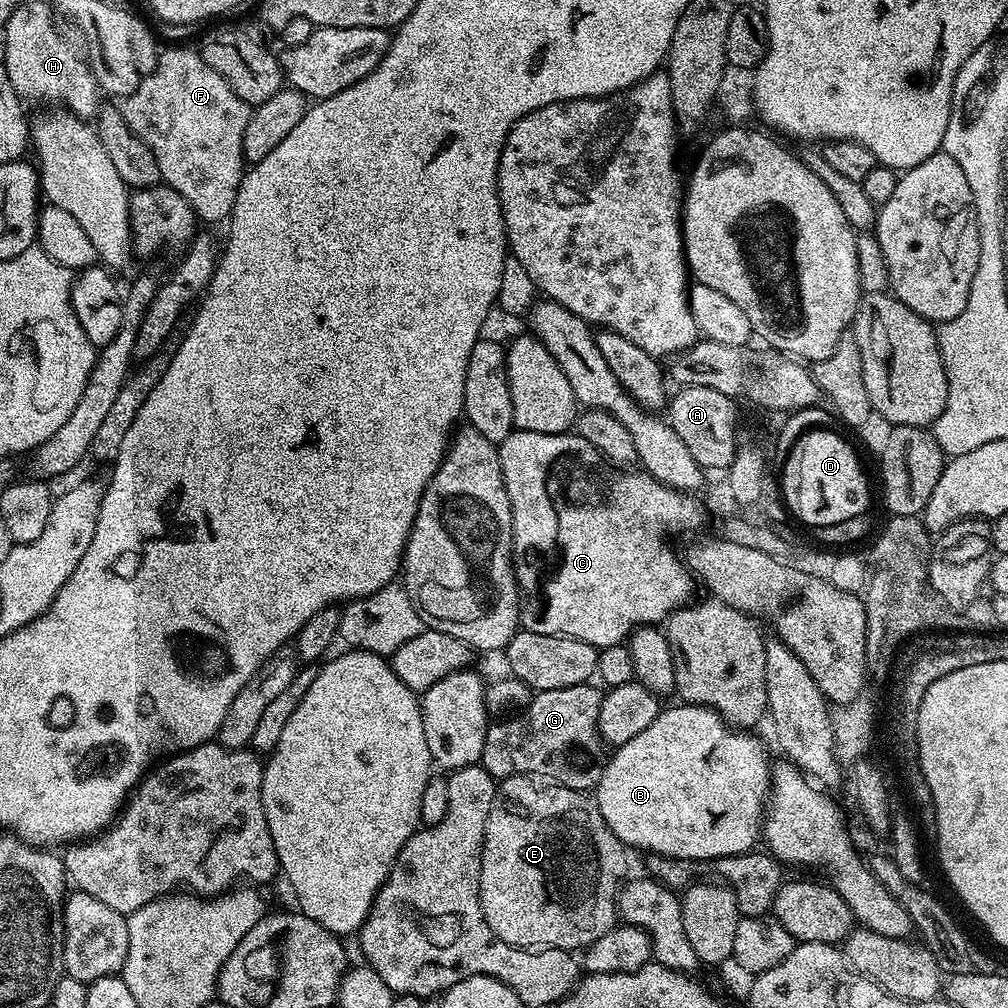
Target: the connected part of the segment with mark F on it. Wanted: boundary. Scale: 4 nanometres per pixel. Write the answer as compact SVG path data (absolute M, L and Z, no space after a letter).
M168 48L156 57L154 70L134 90L134 94L123 97L122 111L126 126L150 146L158 162L158 170L163 183L172 188L196 211L197 217L204 220L227 221L234 210L240 184L244 180L246 161L242 138L246 134L246 122L250 122L252 108L230 90L226 78L214 70L200 57L199 51L192 48Z

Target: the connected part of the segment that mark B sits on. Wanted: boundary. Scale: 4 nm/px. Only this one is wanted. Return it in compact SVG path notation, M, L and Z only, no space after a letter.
M683 702L677 703L677 705L677 708L665 707L658 714L658 718L654 718L654 722L650 722L650 726L646 726L646 730L642 730L642 734L634 734L634 738L630 738L630 742L619 745L613 751L616 752L613 756L611 753L610 759L605 763L604 772L600 775L600 780L594 789L596 806L599 808L606 826L610 826L614 835L629 849L641 848L642 851L648 852L647 854L701 862L721 860L724 856L743 856L744 853L753 851L757 847L762 836L762 821L766 816L766 801L770 791L768 752L764 749L763 742L758 737L752 736L756 734L749 734L747 731L726 726L722 717L713 708L702 704Z

